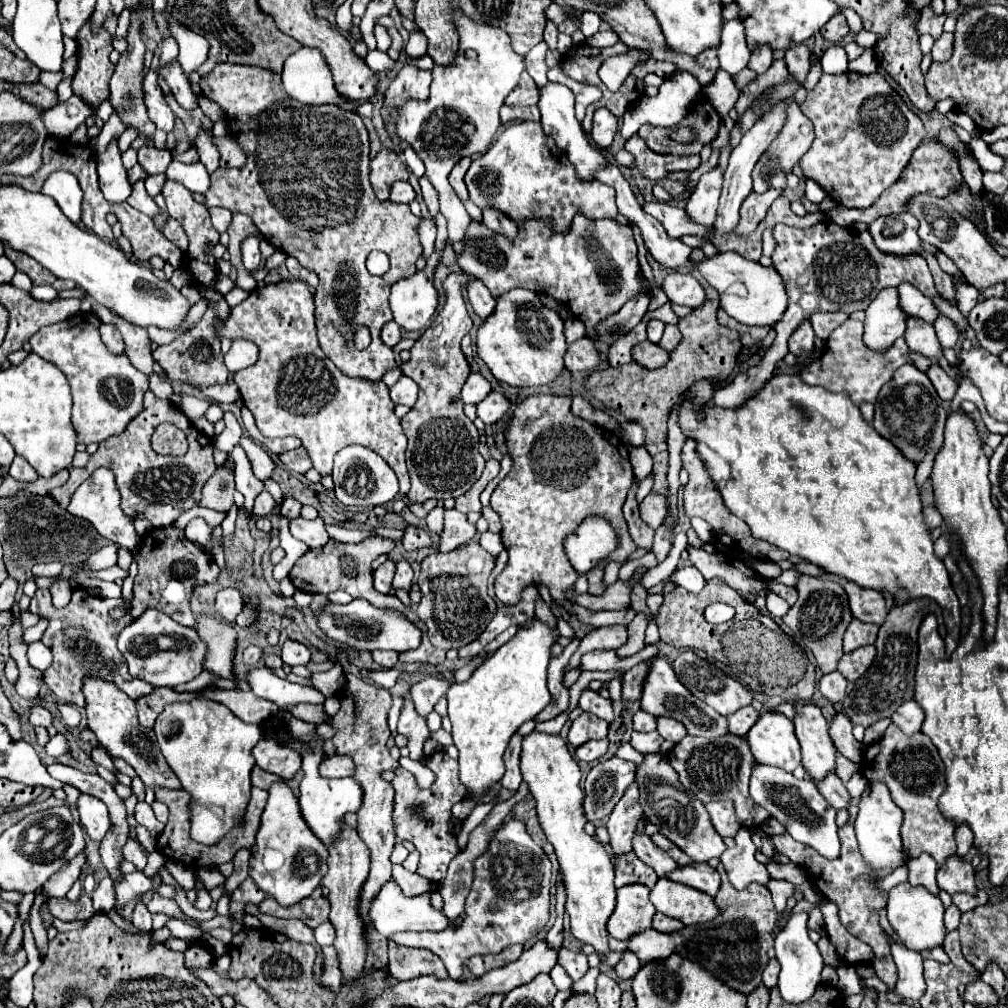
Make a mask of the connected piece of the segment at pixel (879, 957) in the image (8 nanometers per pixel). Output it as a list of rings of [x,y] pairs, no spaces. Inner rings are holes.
[[[851,803],[849,805],[849,825],[845,827],[839,827],[839,839],[841,839],[841,857],[835,859],[835,861],[827,861],[825,857],[821,857],[817,851],[813,851],[811,847],[807,845],[801,845],[799,841],[795,841],[791,835],[783,833],[783,835],[775,835],[773,837],[773,845],[777,847],[777,851],[785,857],[789,857],[793,863],[797,863],[799,867],[803,867],[811,879],[811,883],[833,903],[837,903],[839,907],[839,917],[841,917],[841,923],[847,927],[847,931],[865,941],[867,945],[871,945],[873,953],[875,953],[875,959],[873,959],[873,967],[875,967],[875,973],[877,977],[889,987],[893,989],[895,987],[895,981],[897,981],[897,969],[895,969],[895,963],[889,955],[889,943],[885,939],[885,933],[879,925],[879,909],[887,903],[887,893],[885,891],[879,891],[875,893],[875,885],[873,885],[873,879],[869,875],[869,867],[865,865],[865,861],[861,859],[861,853],[859,853],[859,847],[857,847],[857,839],[855,839],[855,833],[853,833],[853,821],[857,817],[857,805]]]

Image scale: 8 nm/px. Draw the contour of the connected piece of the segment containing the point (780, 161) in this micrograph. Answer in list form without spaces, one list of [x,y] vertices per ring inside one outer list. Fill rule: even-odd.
[[[791,99],[785,127],[777,133],[777,139],[773,139],[773,143],[769,145],[769,151],[765,151],[765,155],[761,155],[759,163],[753,169],[753,189],[757,193],[765,193],[765,189],[769,189],[769,187],[787,189],[787,173],[793,171],[793,167],[801,159],[801,155],[811,147],[811,143],[813,143],[813,123],[801,113],[797,101]]]

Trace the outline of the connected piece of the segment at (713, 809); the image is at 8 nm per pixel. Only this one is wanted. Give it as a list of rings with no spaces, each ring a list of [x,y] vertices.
[[[717,801],[717,803],[707,803],[705,809],[709,811],[711,815],[711,821],[713,821],[713,827],[717,829],[717,833],[721,837],[735,837],[735,833],[739,831],[739,823],[735,819],[735,813],[733,813],[733,803],[729,801]]]

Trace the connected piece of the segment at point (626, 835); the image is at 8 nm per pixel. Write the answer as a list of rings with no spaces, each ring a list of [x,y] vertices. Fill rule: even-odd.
[[[633,783],[629,791],[623,795],[623,799],[615,805],[613,813],[609,815],[607,831],[609,831],[613,863],[617,855],[625,855],[625,851],[631,851],[631,837],[635,833],[639,817],[643,815],[637,799],[639,799],[639,789],[637,789],[637,783]]]

